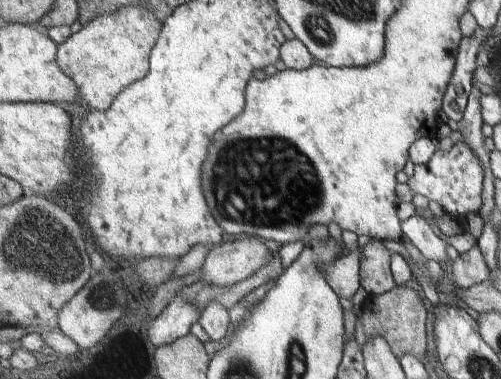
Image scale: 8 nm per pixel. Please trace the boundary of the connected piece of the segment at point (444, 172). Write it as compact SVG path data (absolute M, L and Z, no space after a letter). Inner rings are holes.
M454 143L450 151L438 150L431 157L431 161L425 165L415 164L413 176L408 179L407 183L411 192L423 195L428 201L436 202L456 221L459 220L459 215L463 217L467 211L475 211L479 205L482 205L483 166L465 143Z

